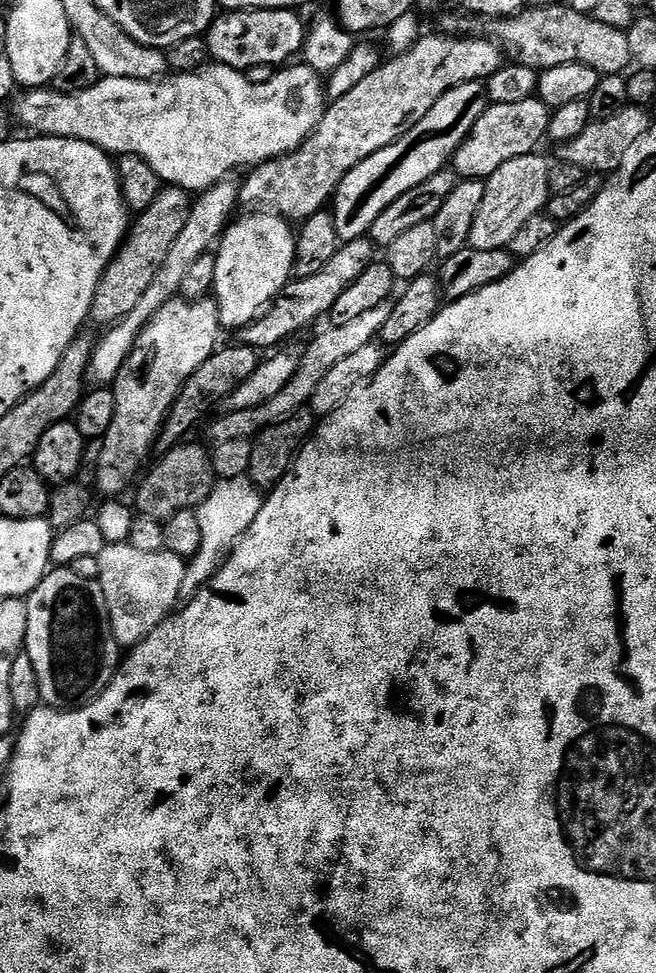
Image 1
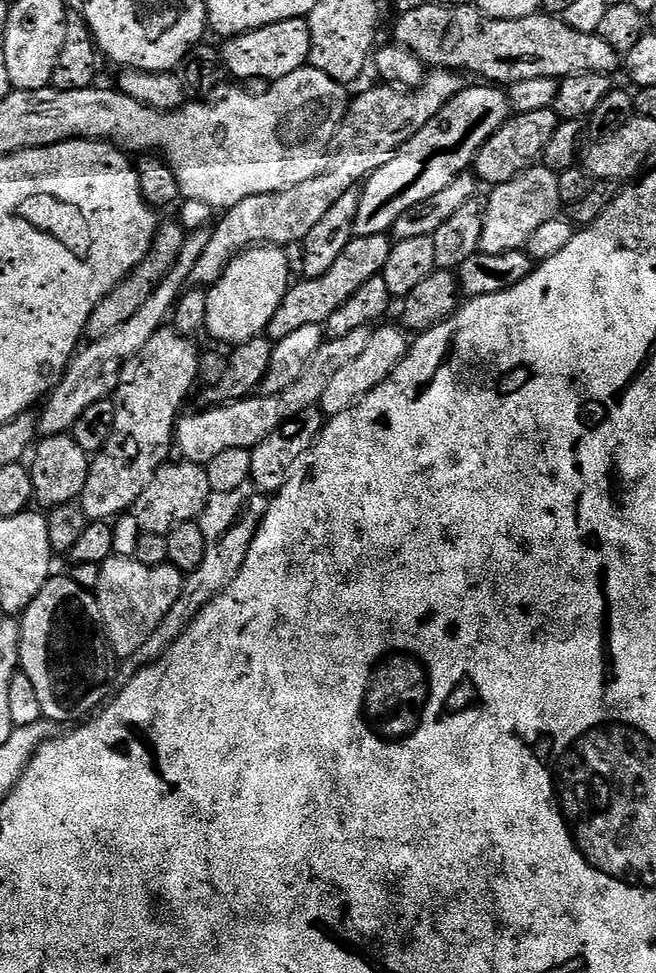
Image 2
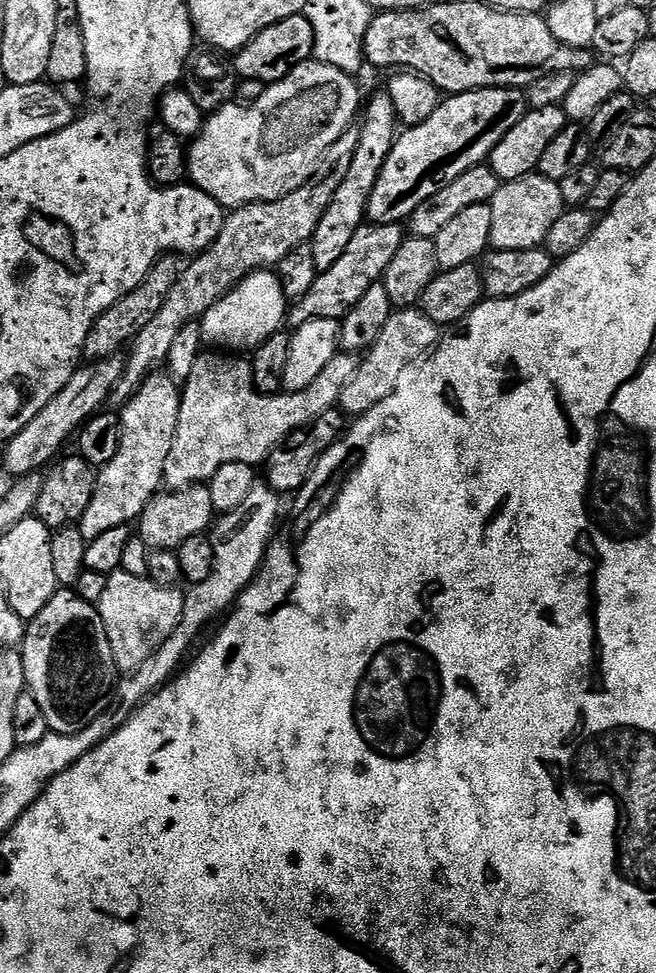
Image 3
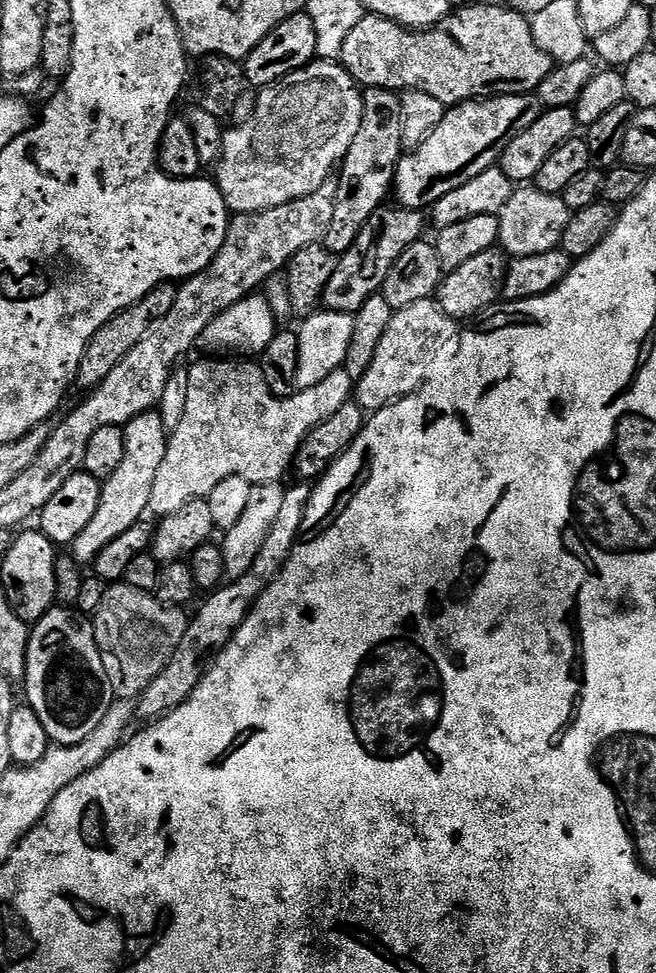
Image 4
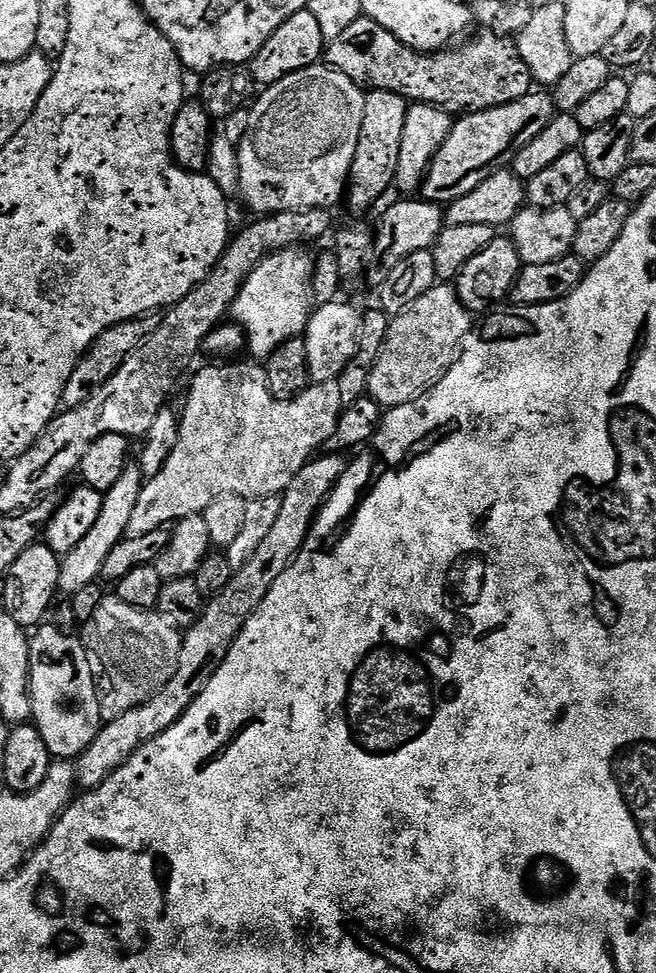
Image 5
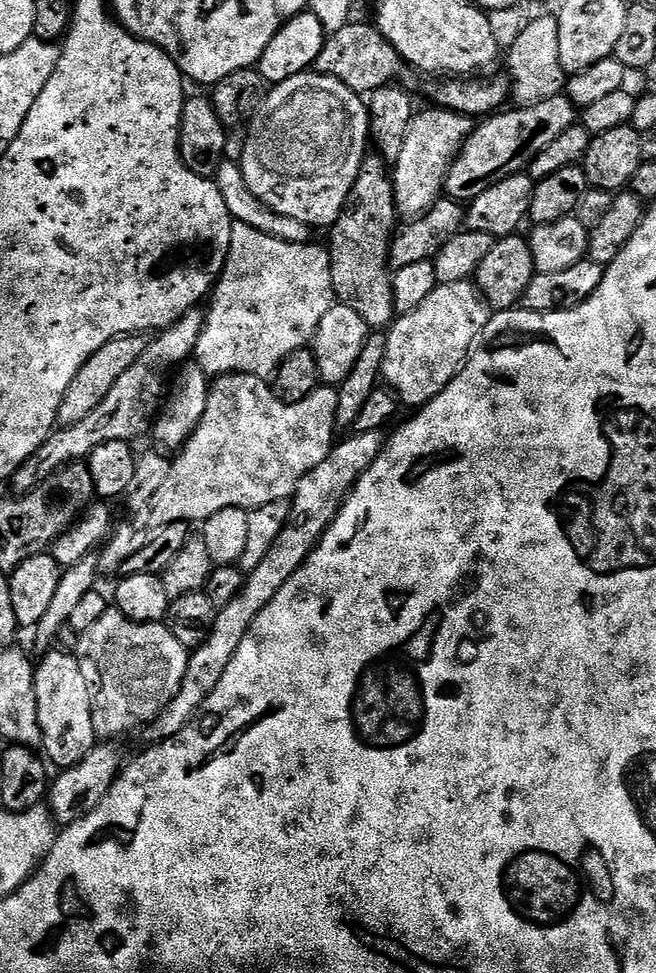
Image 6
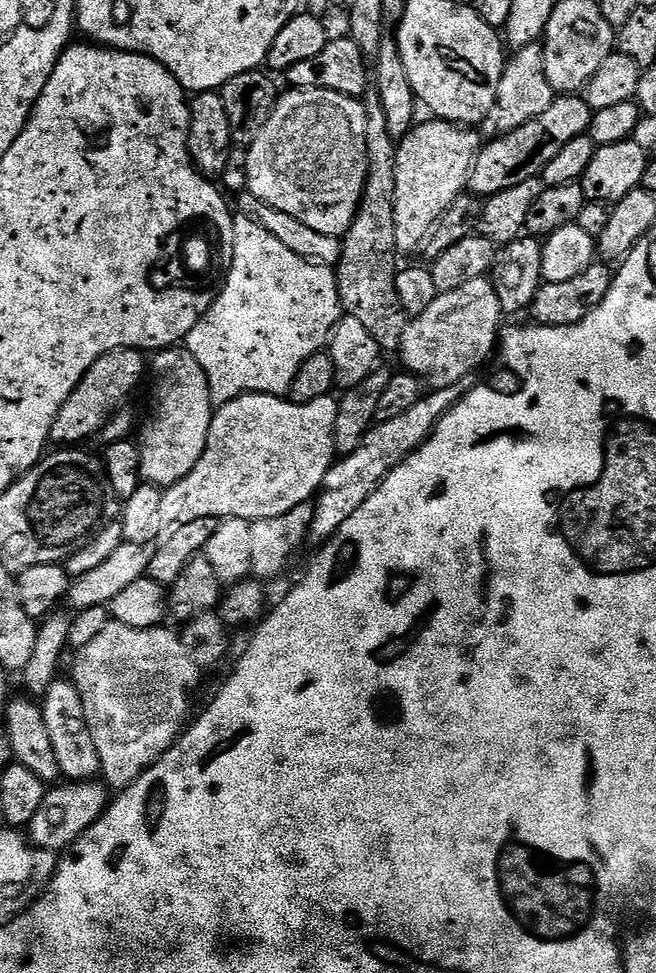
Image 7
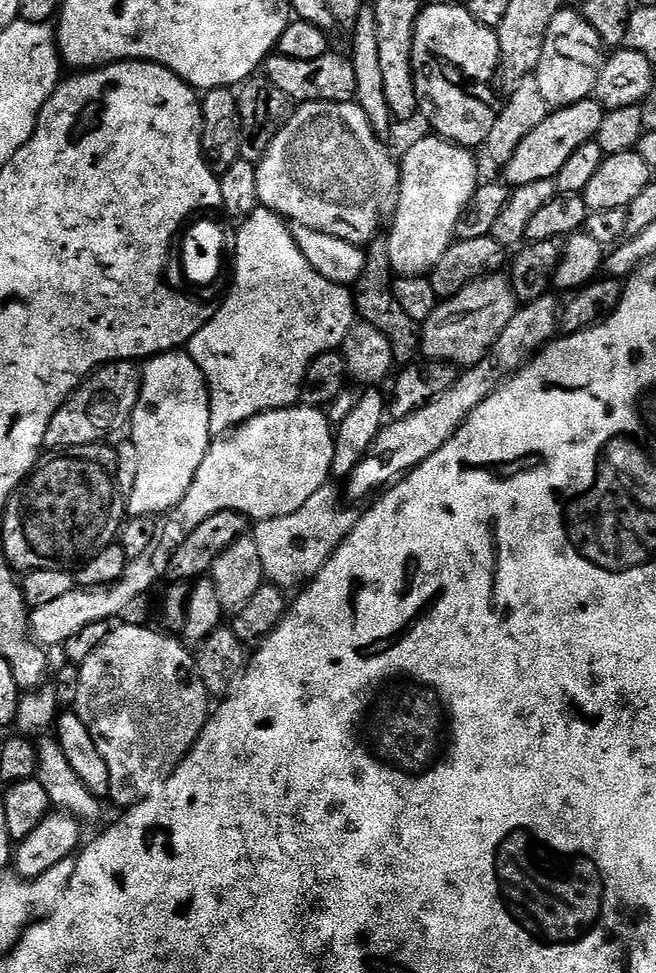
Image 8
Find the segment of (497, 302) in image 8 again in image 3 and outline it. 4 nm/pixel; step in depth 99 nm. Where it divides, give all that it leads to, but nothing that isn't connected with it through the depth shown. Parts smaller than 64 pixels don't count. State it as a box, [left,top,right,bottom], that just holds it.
[340,307,441,418]

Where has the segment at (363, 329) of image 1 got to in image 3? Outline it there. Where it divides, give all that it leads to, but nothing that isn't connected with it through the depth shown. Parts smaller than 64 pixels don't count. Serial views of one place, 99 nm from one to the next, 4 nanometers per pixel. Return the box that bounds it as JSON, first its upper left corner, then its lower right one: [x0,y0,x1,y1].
[164,351,361,489]

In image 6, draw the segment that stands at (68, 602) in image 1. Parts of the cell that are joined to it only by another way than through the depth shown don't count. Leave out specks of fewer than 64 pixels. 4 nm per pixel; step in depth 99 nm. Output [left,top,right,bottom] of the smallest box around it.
[35,650,97,770]

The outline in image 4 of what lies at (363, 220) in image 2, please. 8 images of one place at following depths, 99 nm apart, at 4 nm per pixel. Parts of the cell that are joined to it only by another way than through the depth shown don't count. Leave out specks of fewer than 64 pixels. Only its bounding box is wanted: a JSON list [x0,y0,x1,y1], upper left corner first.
[394,94,541,209]

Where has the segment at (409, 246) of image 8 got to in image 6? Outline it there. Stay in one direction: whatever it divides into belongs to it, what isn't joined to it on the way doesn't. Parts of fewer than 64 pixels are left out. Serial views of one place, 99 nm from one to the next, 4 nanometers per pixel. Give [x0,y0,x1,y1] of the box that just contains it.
[390,106,473,217]

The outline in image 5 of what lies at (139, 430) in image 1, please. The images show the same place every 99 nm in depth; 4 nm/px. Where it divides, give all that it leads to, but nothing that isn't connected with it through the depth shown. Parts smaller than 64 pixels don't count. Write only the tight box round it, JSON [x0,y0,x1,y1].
[58,466,146,598]

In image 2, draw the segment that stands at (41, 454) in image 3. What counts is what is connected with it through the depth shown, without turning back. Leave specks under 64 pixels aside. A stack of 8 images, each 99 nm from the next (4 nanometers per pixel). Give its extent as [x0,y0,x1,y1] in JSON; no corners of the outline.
[38,227,212,437]

